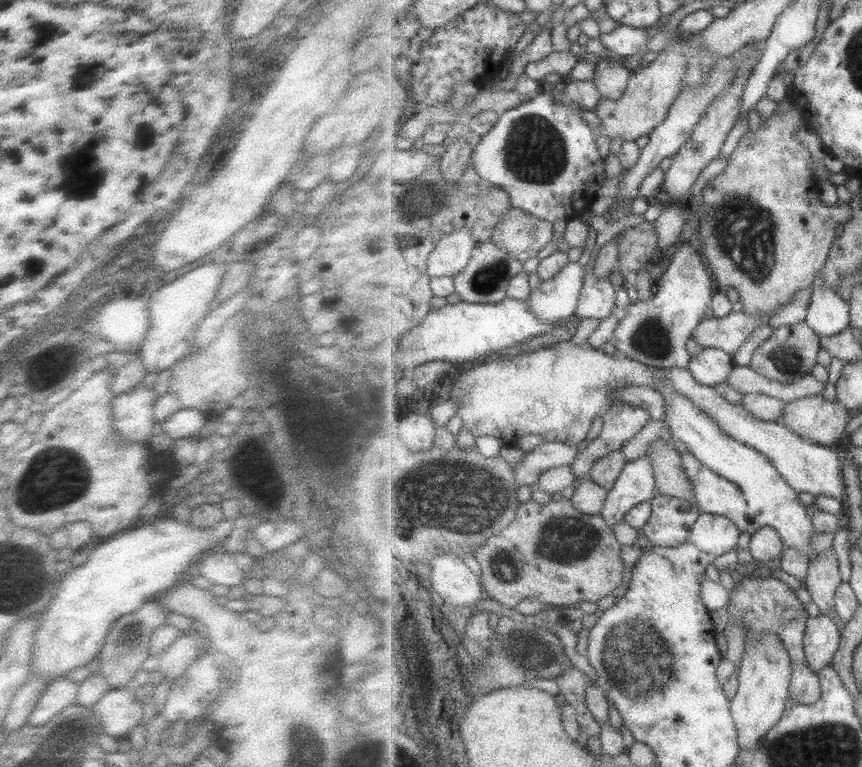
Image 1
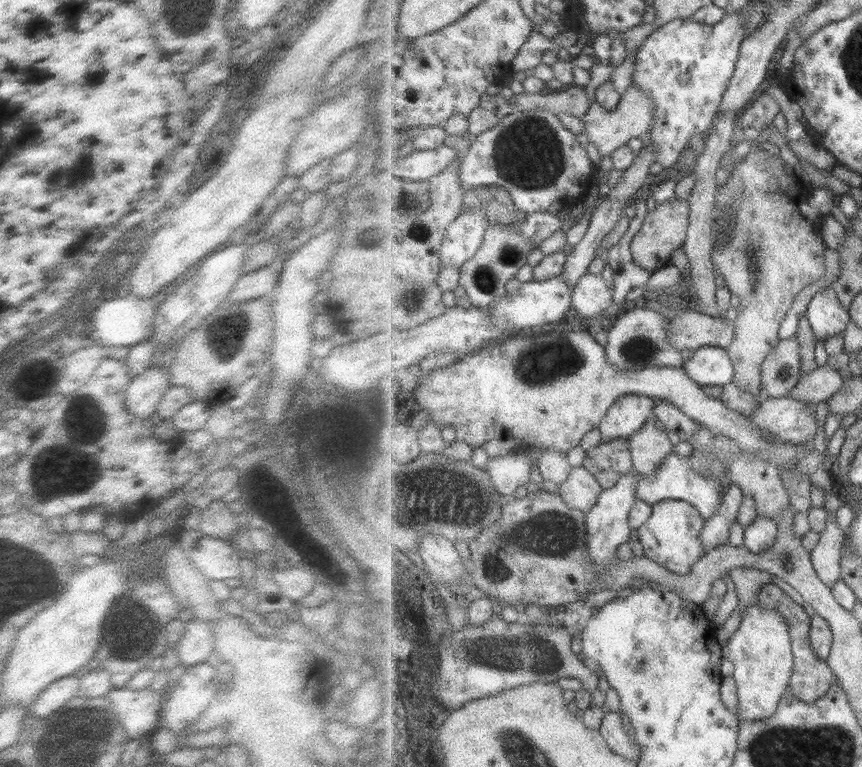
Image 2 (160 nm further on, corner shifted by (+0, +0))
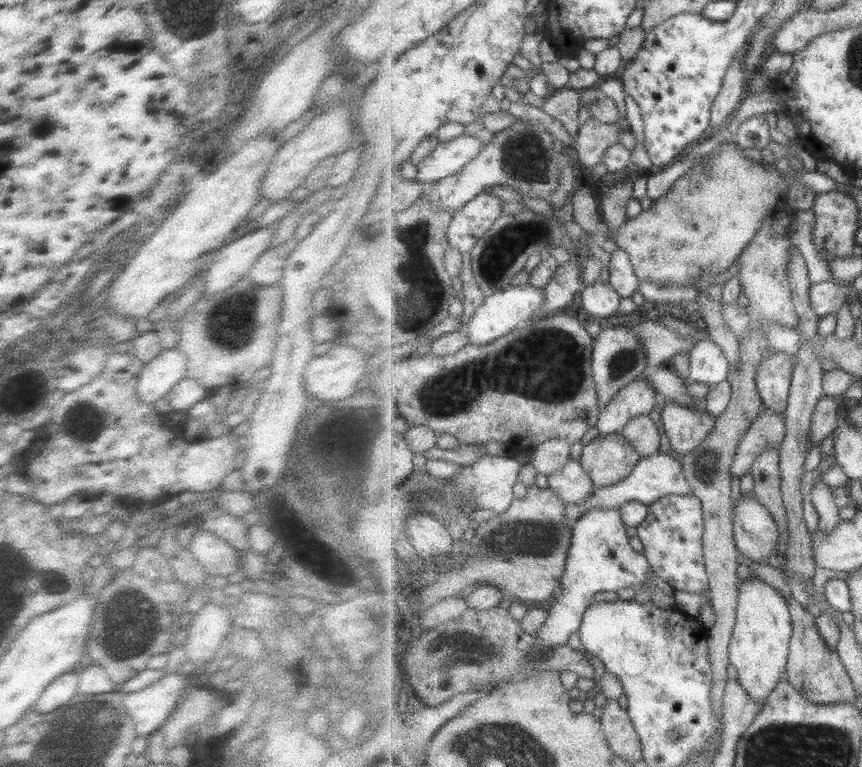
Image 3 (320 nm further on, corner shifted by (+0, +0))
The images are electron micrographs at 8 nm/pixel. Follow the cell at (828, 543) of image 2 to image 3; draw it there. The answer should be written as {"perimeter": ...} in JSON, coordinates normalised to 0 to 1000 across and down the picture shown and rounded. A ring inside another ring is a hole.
{"perimeter":[[[952,619],[947,623],[942,639],[942,656],[950,671],[949,690],[956,695],[963,695],[976,683],[974,662],[970,654],[966,636],[962,635]]]}

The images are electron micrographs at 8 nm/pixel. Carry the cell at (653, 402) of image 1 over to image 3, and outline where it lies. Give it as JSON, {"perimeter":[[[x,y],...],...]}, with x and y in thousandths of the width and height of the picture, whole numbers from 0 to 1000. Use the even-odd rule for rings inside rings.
{"perimeter":[[[773,524],[769,550],[781,592],[791,597],[818,576],[829,558],[831,545],[816,533],[799,535],[795,529]]]}

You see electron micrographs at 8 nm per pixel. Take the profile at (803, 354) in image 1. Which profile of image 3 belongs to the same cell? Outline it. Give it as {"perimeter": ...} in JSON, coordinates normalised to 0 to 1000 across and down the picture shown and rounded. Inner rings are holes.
{"perimeter":[[[900,459],[894,467],[883,471],[878,478],[877,499],[887,533],[911,544],[920,488],[921,475],[908,459]]]}

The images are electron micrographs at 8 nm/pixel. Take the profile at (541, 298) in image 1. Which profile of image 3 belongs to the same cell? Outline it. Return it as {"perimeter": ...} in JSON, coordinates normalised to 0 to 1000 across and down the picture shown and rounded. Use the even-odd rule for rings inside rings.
{"perimeter":[[[616,370],[607,374],[592,373],[581,379],[575,379],[564,389],[560,398],[551,407],[549,415],[538,422],[538,430],[544,441],[545,450],[561,451],[573,447],[574,443],[588,438],[613,420],[626,415],[624,407],[632,396],[632,378],[621,375]]]}

